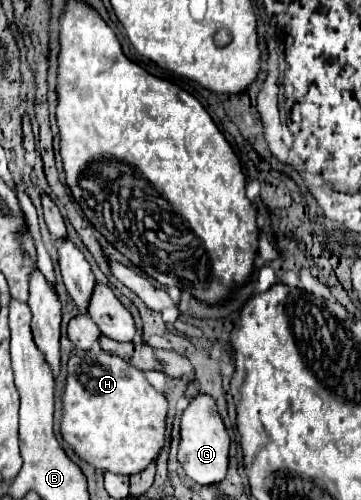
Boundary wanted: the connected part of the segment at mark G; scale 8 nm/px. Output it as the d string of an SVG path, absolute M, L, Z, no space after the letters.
M204 392L192 394L186 406L186 414L180 416L178 462L182 464L184 472L198 484L214 484L216 480L222 480L228 468L228 448L230 448L230 438L218 414L214 398Z

